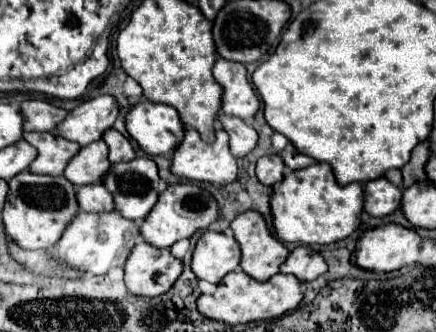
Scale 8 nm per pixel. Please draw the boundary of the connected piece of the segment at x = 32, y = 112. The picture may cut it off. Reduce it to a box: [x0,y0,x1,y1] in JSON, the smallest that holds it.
[22,101,68,131]

